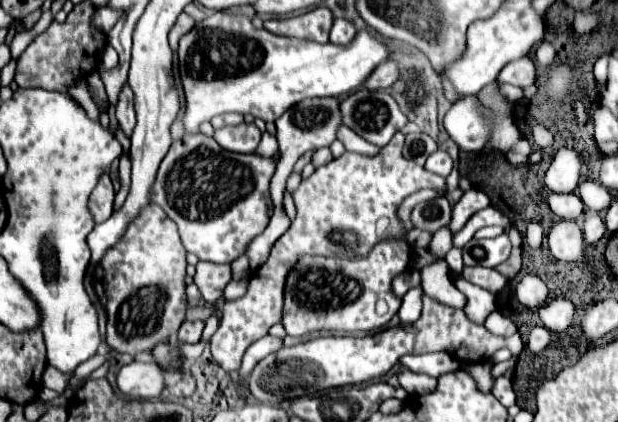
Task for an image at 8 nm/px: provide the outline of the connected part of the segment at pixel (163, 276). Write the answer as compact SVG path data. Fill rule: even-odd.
M149 203L129 223L121 243L105 253L105 259L95 267L93 287L107 311L107 343L113 351L129 355L149 353L181 327L187 311L185 253L177 225L155 203Z

